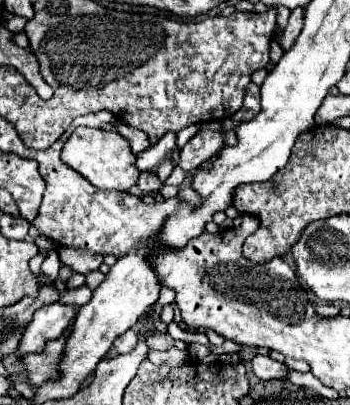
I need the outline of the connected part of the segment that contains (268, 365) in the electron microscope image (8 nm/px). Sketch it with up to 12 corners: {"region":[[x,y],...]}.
{"region":[[259,354],[251,360],[259,380],[283,380],[287,366]]}

